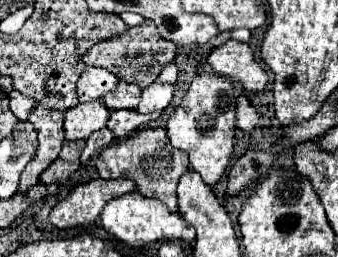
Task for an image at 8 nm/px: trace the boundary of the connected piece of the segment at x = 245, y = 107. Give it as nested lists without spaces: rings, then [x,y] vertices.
[[[243,94],[237,96],[236,127],[243,132],[250,133],[259,125],[259,118],[259,114],[249,104],[249,100]]]

